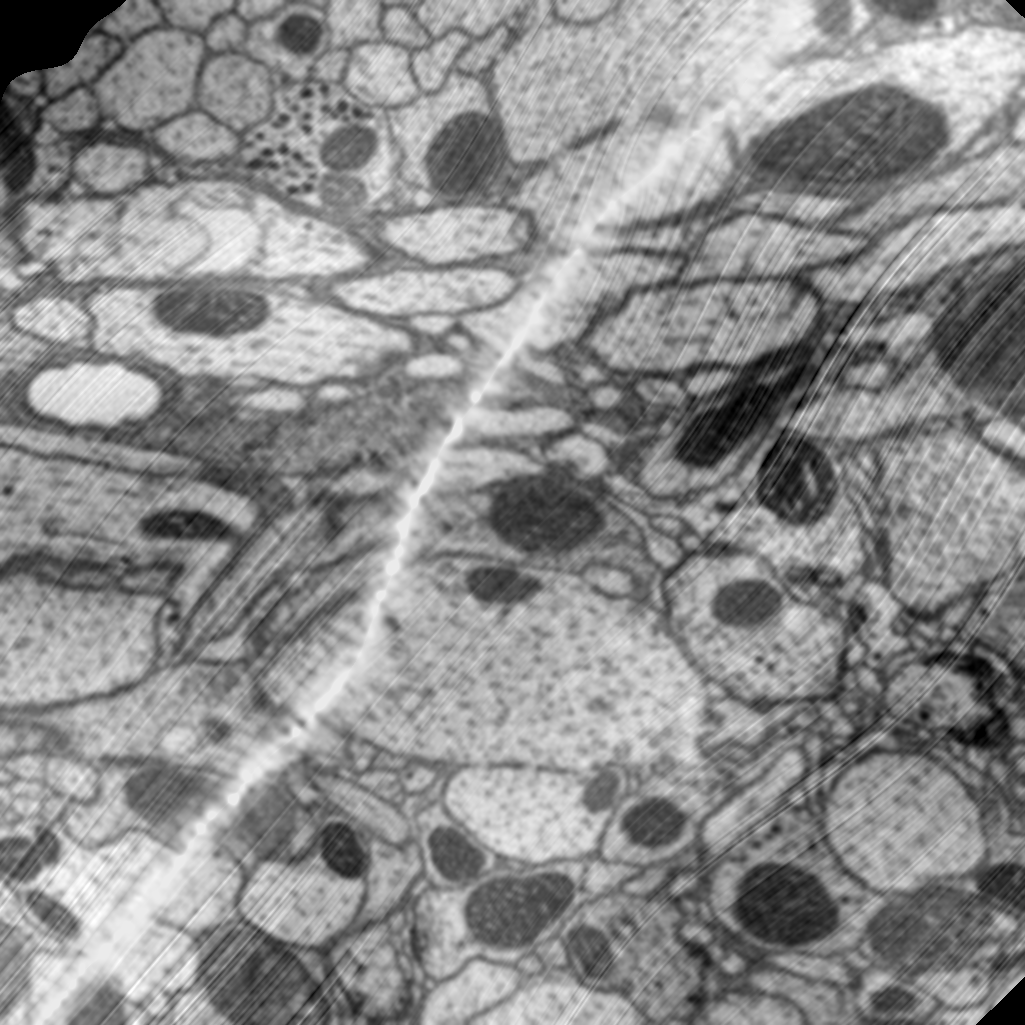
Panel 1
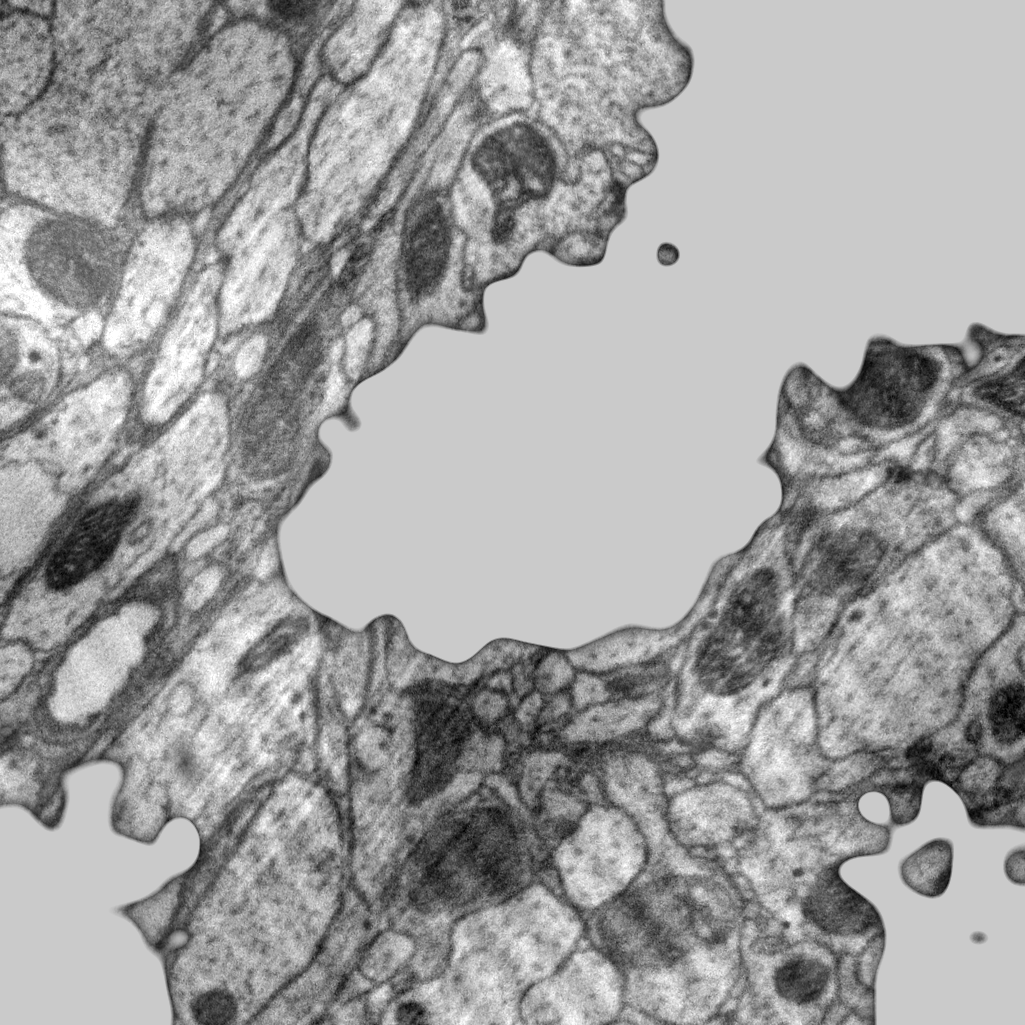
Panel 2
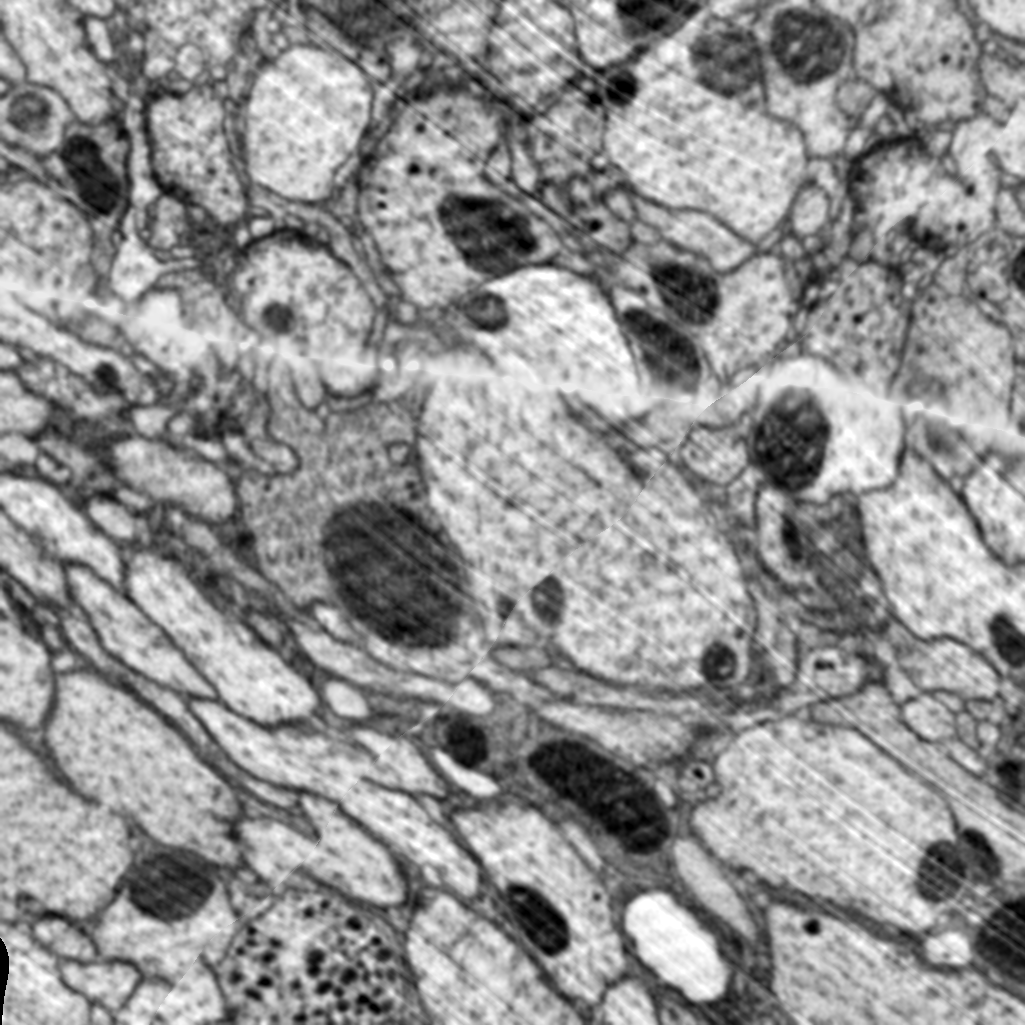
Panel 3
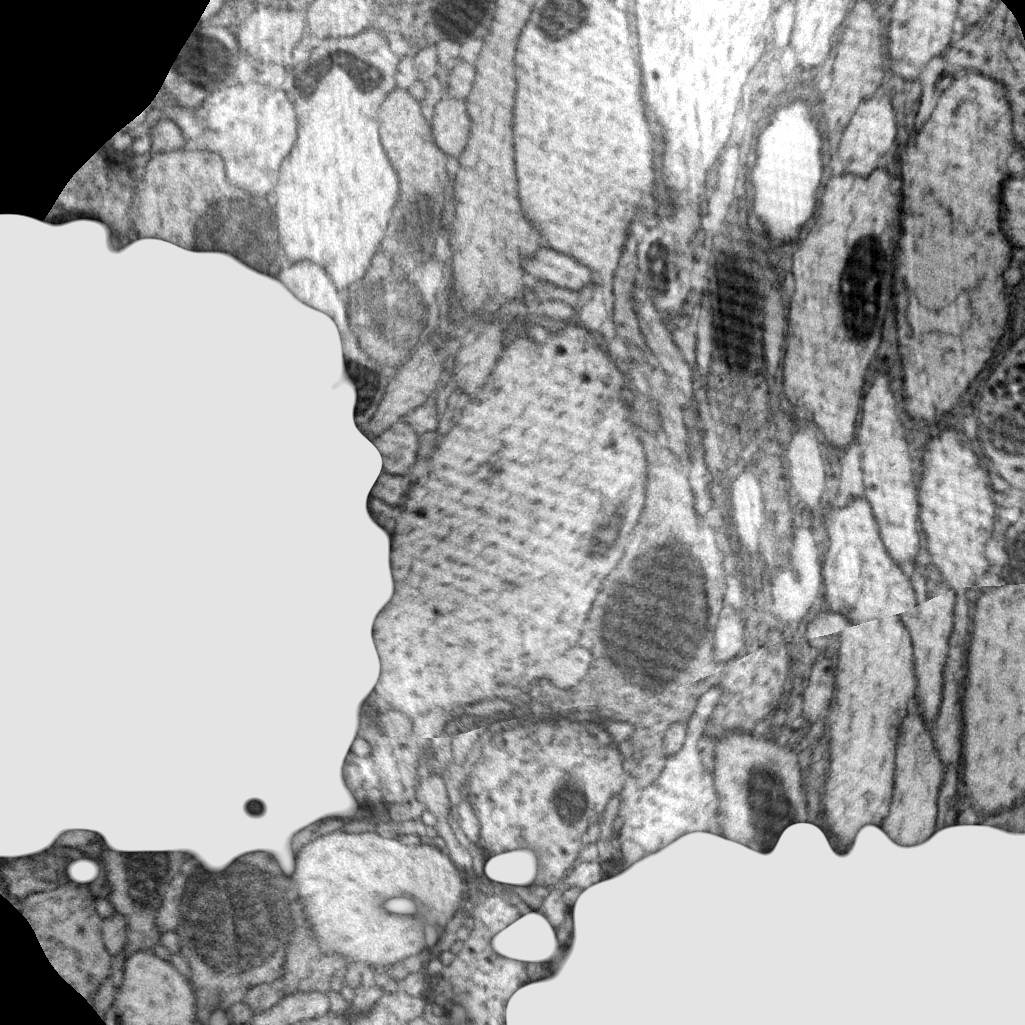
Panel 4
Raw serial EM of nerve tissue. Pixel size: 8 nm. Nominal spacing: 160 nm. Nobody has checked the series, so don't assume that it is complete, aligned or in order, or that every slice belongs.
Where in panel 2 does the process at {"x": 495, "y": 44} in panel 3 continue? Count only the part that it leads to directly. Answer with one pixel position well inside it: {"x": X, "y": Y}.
{"x": 983, "y": 464}

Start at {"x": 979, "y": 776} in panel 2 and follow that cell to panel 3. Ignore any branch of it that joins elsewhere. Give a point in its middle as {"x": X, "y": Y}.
{"x": 856, "y": 96}

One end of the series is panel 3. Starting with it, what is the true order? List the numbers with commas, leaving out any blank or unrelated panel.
3, 4, 1, 2

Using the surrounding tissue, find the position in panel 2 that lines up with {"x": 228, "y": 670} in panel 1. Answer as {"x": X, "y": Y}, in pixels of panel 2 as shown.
{"x": 369, "y": 727}

